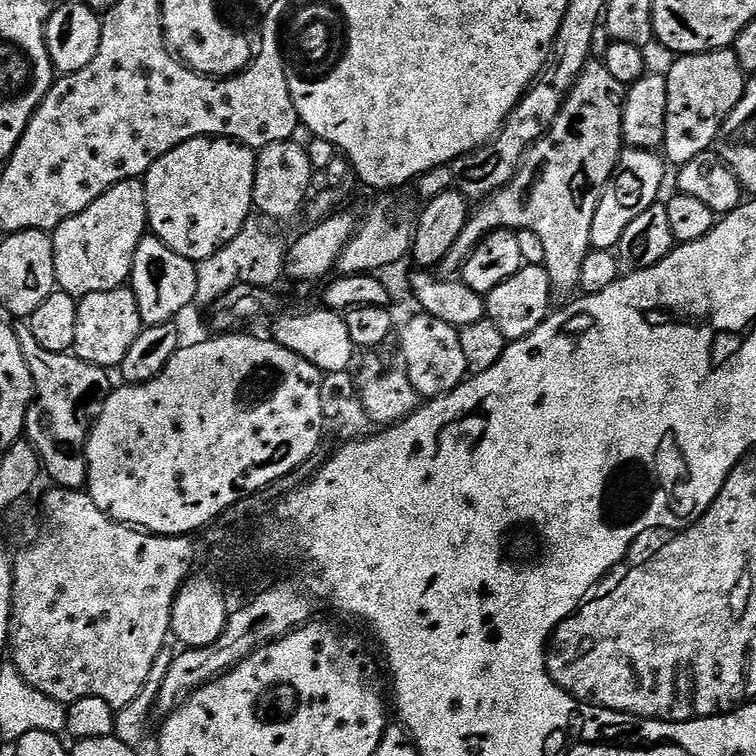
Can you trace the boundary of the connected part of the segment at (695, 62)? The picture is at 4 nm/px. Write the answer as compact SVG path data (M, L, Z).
M732 50L694 52L673 60L676 61L672 69L666 72L666 134L662 152L669 165L679 166L717 143L724 120L742 98L746 73Z

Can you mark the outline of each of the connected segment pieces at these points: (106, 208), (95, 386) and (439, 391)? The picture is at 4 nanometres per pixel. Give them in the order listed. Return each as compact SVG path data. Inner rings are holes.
M143 179L123 180L107 188L82 214L74 214L51 233L59 291L79 298L125 287L132 274L134 254L148 231Z
M17 323L15 330L18 346L32 375L32 402L28 405L24 427L36 428L34 447L40 456L43 475L49 476L57 488L83 489L88 483L88 434L94 423L94 409L109 391L109 373L96 364L78 359L72 352L46 350L34 338L31 323Z
M419 314L400 332L400 352L404 355L403 371L407 372L410 382L421 398L435 398L453 392L463 384L469 375L466 358L462 354L460 329L450 326L450 322L442 322L442 318L434 318L427 314Z

